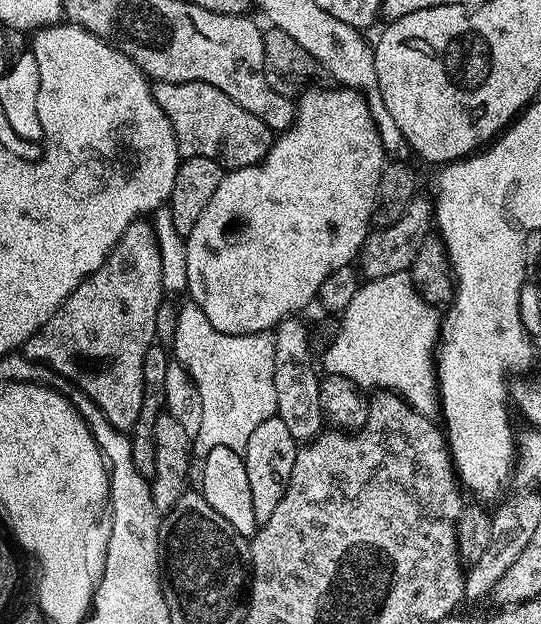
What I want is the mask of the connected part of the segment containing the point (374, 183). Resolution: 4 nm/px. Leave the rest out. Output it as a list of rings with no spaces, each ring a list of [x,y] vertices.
[[[313,88],[302,91],[295,100],[295,115],[291,127],[285,129],[274,139],[260,164],[252,164],[246,168],[234,168],[226,171],[223,182],[211,194],[211,202],[207,202],[207,210],[199,214],[199,222],[195,222],[195,230],[187,237],[185,244],[187,250],[187,296],[192,303],[207,314],[207,322],[215,326],[223,334],[242,336],[256,332],[269,332],[286,318],[296,317],[310,303],[316,301],[319,286],[323,286],[327,274],[340,268],[348,268],[360,257],[361,247],[371,231],[373,209],[378,207],[381,190],[381,172],[387,163],[387,150],[382,146],[379,130],[369,113],[369,107],[364,95],[353,88]]]

